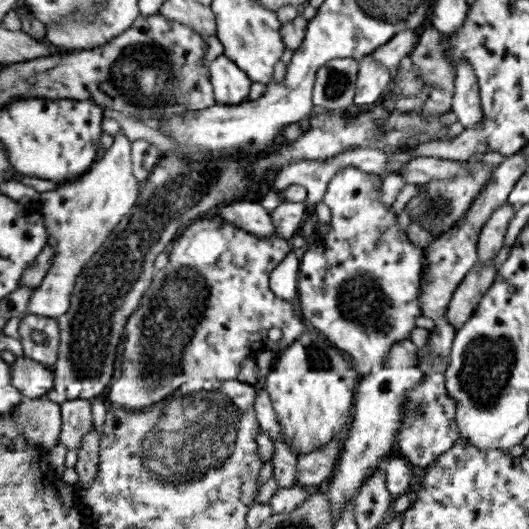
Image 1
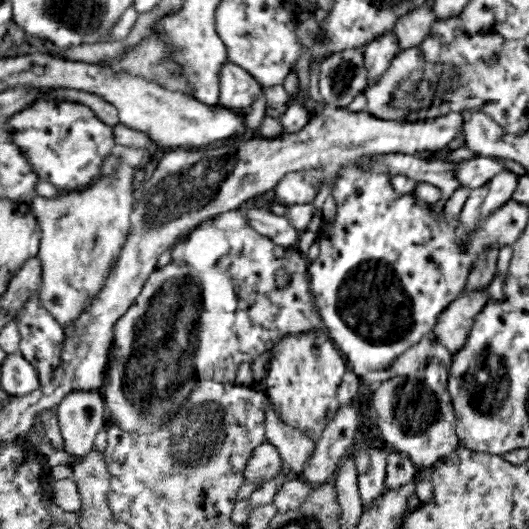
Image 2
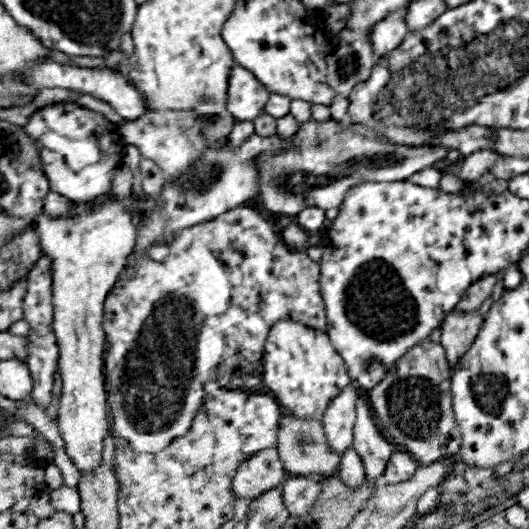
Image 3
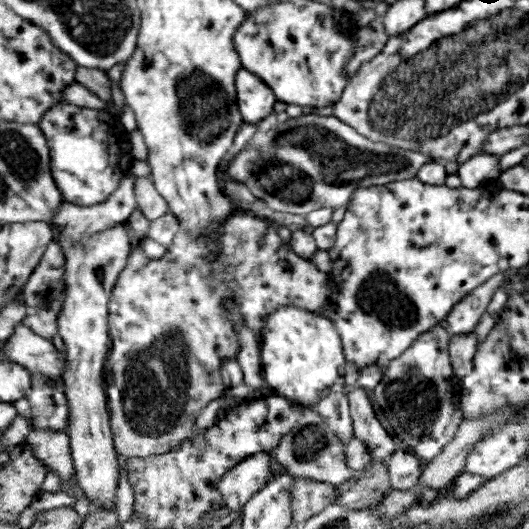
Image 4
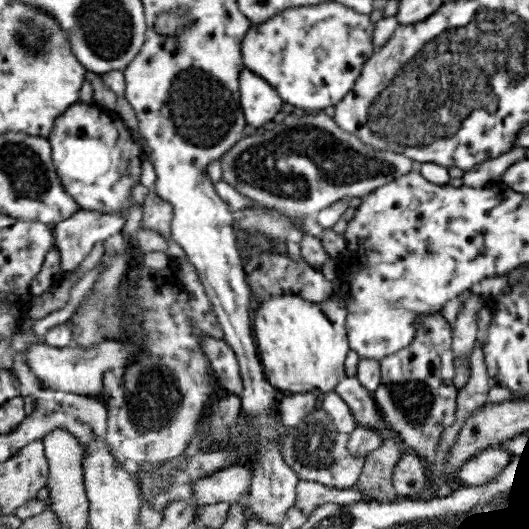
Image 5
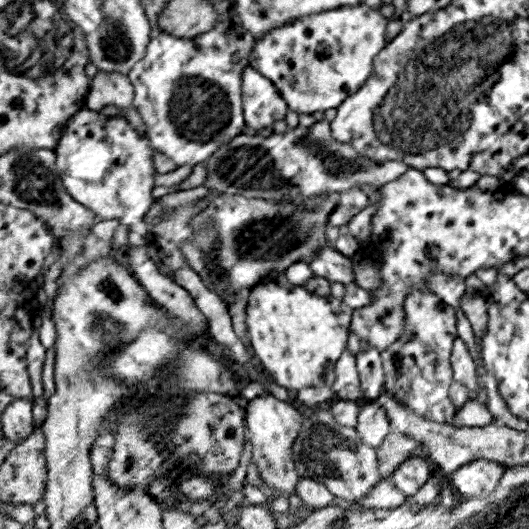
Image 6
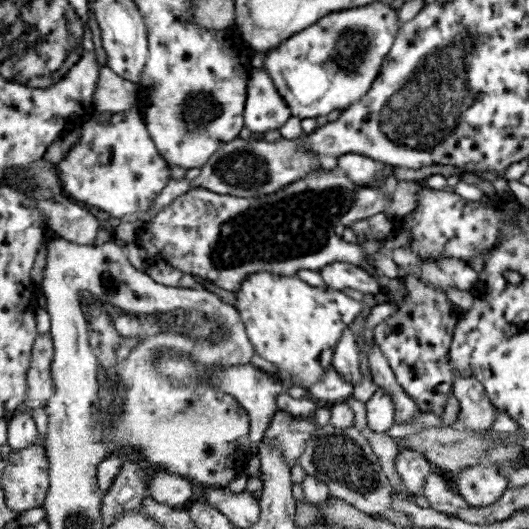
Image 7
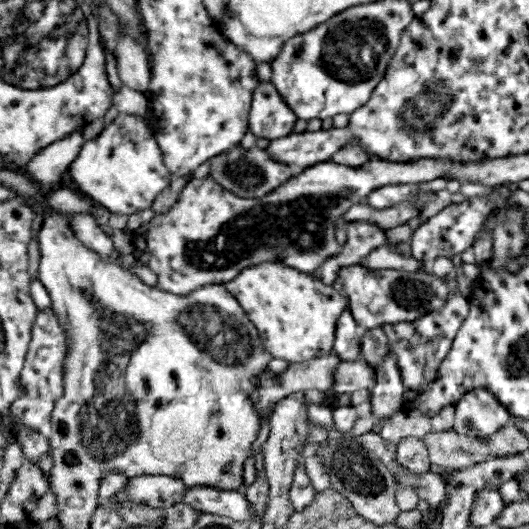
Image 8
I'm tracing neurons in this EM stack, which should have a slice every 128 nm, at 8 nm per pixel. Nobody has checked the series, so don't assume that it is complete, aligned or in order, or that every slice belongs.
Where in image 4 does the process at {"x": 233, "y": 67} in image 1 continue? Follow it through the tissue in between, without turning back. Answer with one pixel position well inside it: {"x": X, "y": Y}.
{"x": 255, "y": 98}

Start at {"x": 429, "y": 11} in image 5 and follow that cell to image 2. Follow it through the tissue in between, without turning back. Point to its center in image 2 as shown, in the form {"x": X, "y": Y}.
{"x": 379, "y": 54}

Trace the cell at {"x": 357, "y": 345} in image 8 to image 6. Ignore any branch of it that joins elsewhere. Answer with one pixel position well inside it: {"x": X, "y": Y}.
{"x": 348, "y": 388}

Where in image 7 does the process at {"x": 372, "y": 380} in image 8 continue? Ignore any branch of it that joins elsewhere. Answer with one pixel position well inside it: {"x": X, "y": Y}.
{"x": 334, "y": 388}

